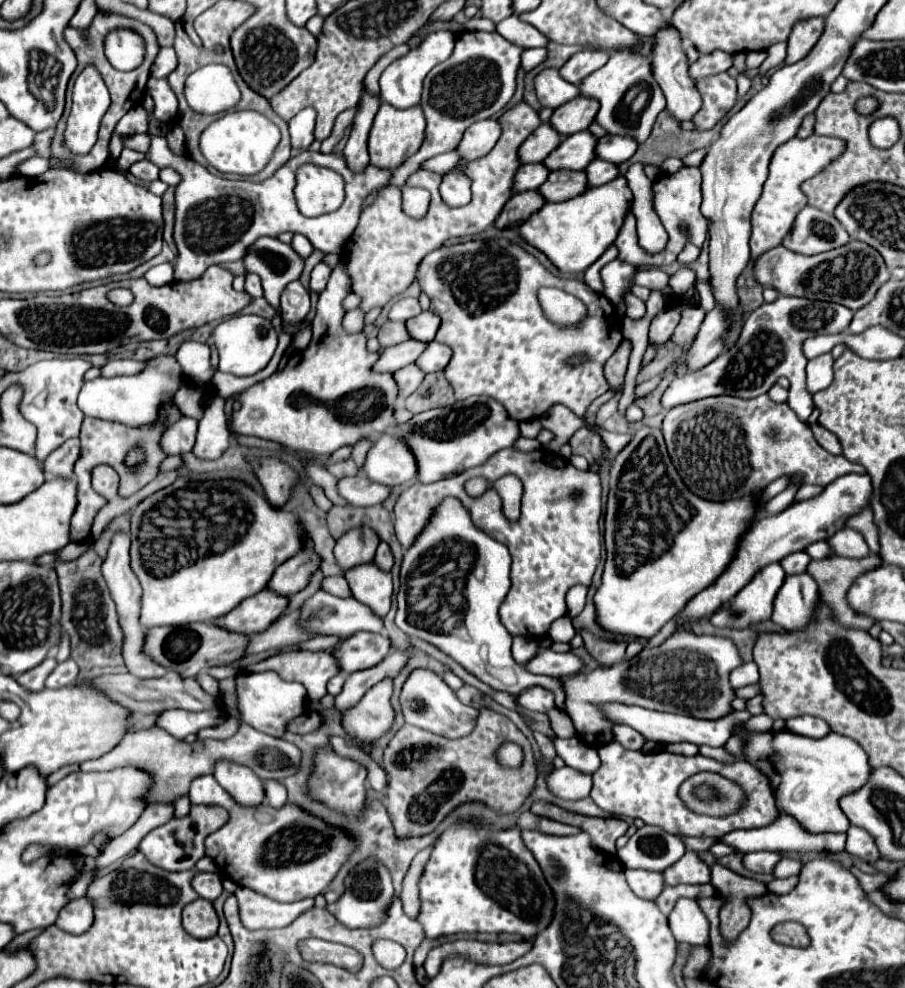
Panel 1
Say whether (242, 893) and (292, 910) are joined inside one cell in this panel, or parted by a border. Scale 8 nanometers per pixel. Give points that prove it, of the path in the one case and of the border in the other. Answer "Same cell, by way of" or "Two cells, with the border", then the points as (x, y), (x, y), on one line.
Same cell, by way of (291, 910)

